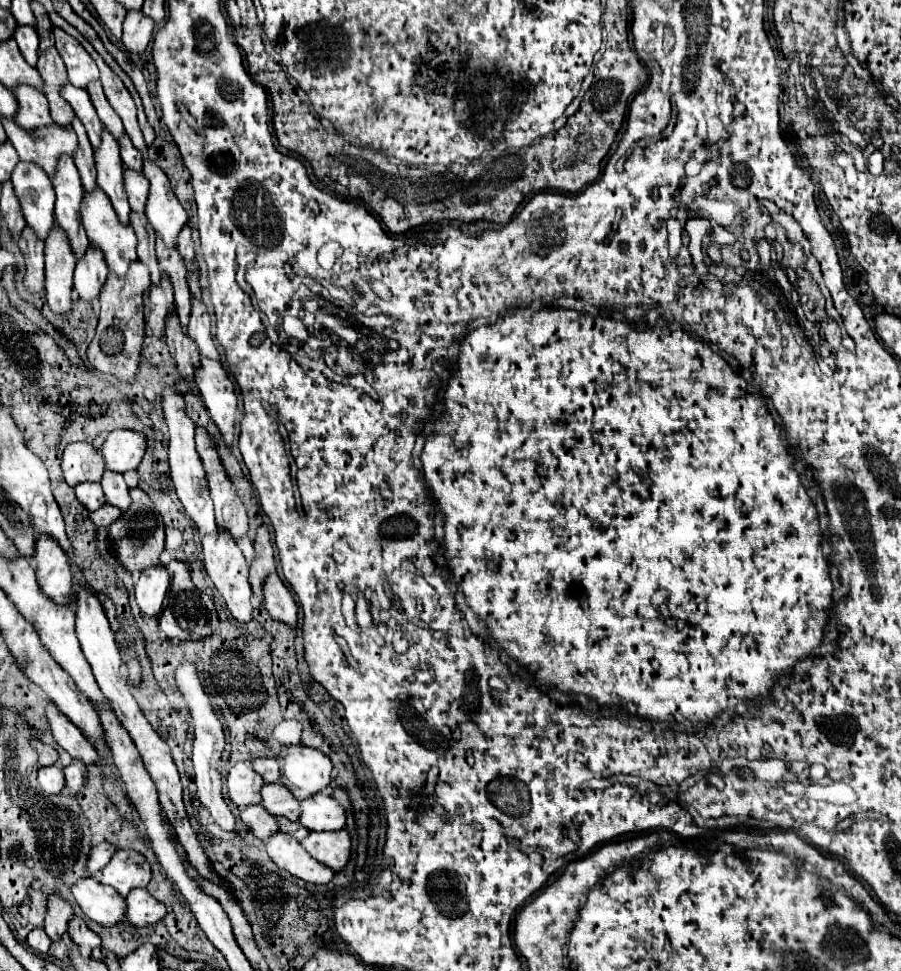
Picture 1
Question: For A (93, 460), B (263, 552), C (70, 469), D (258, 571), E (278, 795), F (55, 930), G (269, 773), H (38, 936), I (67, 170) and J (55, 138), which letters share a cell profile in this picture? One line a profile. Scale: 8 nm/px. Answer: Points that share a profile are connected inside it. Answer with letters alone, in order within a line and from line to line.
A C
B D
E
F
G
H
I
J

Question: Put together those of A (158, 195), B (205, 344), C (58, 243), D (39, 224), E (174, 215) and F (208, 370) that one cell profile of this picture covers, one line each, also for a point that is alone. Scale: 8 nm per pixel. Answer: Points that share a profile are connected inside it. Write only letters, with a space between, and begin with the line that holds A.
A E
B
C
D
F

